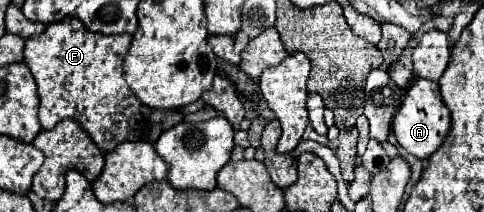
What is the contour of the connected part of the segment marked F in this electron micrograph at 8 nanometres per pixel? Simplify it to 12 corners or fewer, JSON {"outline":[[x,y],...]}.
{"outline":[[77,18],[23,54],[51,130],[75,120],[103,152],[137,138],[123,78],[131,34]]}

